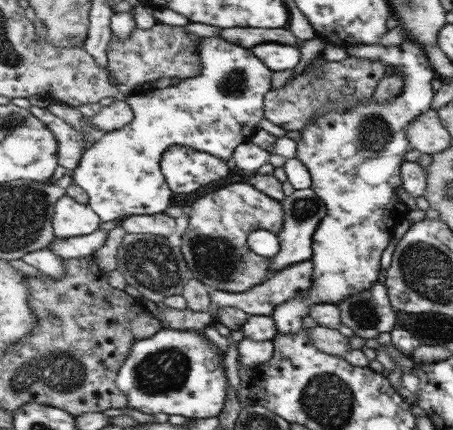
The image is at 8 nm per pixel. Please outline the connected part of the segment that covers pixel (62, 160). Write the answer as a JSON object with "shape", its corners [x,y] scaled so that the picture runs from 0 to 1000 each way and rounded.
{"shape":[[[68,244],[60,256],[115,305],[126,340],[126,381],[148,395],[161,395],[188,353],[181,307],[117,270],[99,249]]]}

